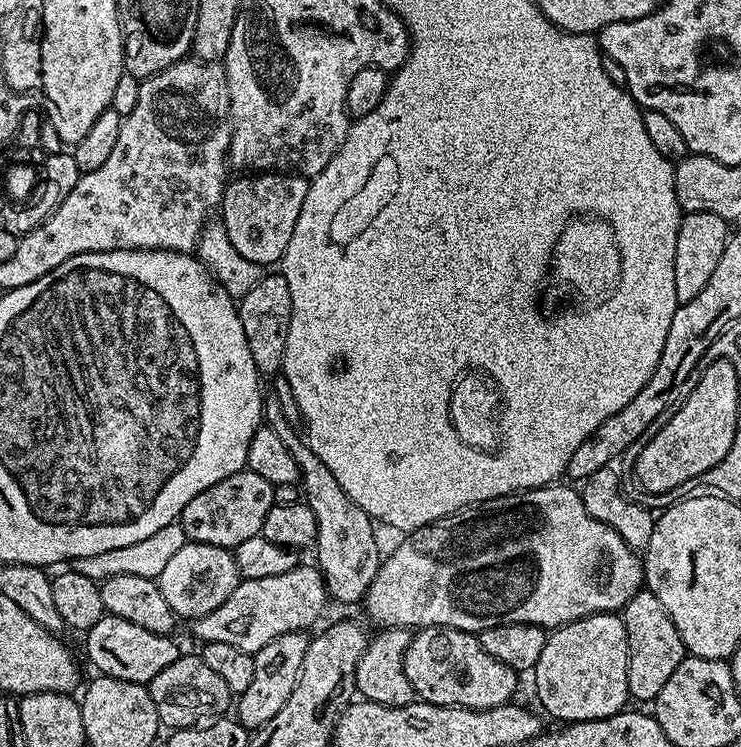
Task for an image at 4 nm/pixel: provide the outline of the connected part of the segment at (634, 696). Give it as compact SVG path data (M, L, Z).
M641 590L626 602L622 610L624 625L626 626L626 642L628 643L628 665L626 666L626 682L628 694L633 701L655 701L658 694L662 694L662 686L670 679L670 674L678 670L678 666L686 655L684 643L674 630L674 622L670 622L670 614L658 602L653 592Z

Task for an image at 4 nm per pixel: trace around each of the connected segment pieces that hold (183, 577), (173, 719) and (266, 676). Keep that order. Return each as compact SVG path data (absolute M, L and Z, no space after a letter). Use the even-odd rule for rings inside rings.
M186 542L158 578L162 598L170 602L170 610L174 610L177 617L195 618L210 614L210 610L218 610L230 594L239 586L242 577L236 565L235 555L227 548L210 546L209 544L193 544Z
M181 654L177 660L170 662L158 678L146 685L150 698L154 698L154 710L158 710L158 718L165 729L194 728L213 718L220 718L224 712L233 707L234 693L226 686L219 674L214 674L210 666L206 666L203 655L188 656Z
M307 631L291 632L266 642L262 650L254 653L254 678L244 692L239 693L234 704L234 716L245 728L255 730L266 726L290 698L302 670L302 658L306 658L306 646L310 636Z

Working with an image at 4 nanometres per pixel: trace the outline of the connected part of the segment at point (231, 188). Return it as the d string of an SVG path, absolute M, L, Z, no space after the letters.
M262 172L240 174L224 185L222 221L238 254L250 262L269 266L283 261L286 246L290 246L290 234L294 234L294 222L302 214L302 202L306 202L309 181L305 177L287 172Z

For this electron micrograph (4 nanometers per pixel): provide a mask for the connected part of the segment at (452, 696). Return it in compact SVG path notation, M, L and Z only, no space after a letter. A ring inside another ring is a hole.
M422 628L413 635L404 659L406 678L426 704L451 708L493 708L509 703L516 692L518 674L482 650L479 635L457 628Z

